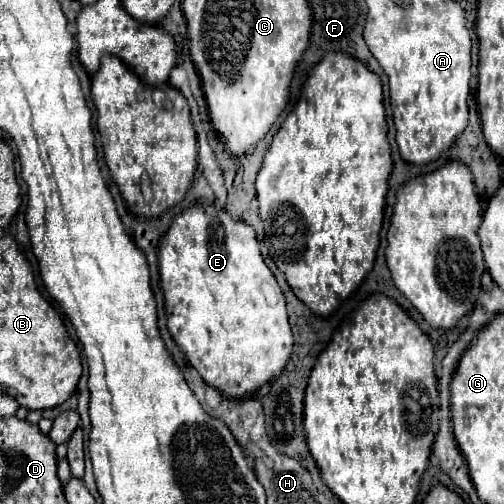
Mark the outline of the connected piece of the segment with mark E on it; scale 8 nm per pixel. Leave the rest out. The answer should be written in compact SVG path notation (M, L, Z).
M195 204L181 212L159 246L161 288L165 294L167 330L187 362L201 378L225 398L253 396L261 386L283 374L293 350L293 332L287 322L285 296L263 262L255 230L243 220L233 220L223 210Z

